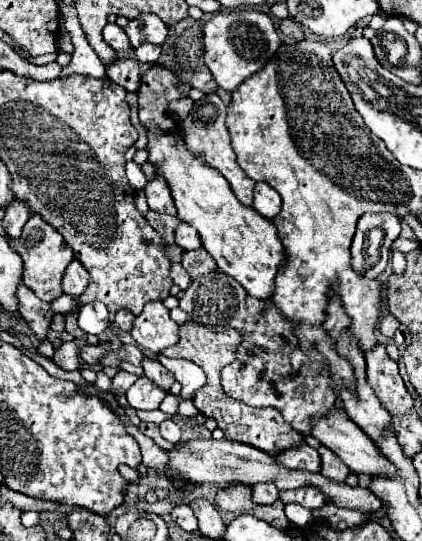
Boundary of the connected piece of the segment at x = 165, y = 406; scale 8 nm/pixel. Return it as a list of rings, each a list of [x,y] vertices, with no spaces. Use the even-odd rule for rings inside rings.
[[[168,393],[165,399],[160,404],[159,409],[166,414],[174,415],[177,413],[179,399],[179,395]]]

